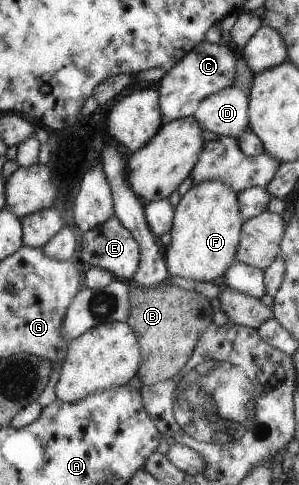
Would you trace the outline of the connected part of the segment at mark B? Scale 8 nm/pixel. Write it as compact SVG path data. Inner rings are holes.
M166 281L155 287L139 287L131 284L131 311L125 323L133 329L141 350L141 365L137 377L143 385L172 378L182 373L182 367L189 361L201 333L213 322L213 307L210 299L200 292L184 290Z

